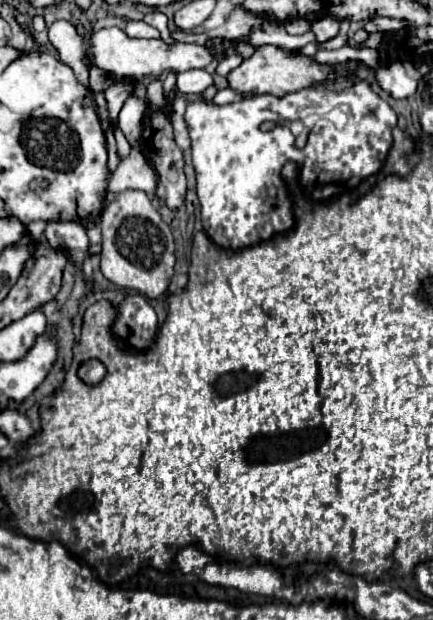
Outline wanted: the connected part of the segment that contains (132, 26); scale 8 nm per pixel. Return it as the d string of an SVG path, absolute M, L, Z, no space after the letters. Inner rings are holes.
M128 22L126 34L130 34L132 38L160 38L160 32L146 22Z

